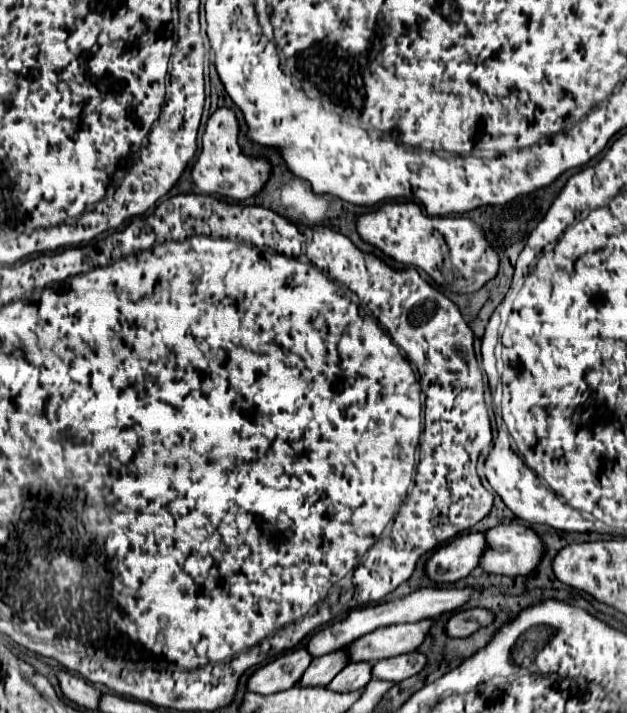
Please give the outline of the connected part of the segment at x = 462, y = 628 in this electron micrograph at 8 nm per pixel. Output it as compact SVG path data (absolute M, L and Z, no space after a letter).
M489 608L461 610L447 622L447 632L455 638L471 636L479 628L485 628L485 626L493 624L493 620L495 620L495 612L491 612Z

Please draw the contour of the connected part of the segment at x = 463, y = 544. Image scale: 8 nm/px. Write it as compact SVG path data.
M483 532L461 534L431 556L427 562L427 576L435 582L457 582L479 566L485 550L487 540Z

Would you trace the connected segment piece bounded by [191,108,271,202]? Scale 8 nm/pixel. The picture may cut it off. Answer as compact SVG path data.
M219 108L207 122L207 130L203 134L203 148L193 164L193 182L201 194L223 196L237 202L243 202L255 196L265 182L269 180L271 166L267 160L255 160L243 154L239 148L239 122L229 108Z

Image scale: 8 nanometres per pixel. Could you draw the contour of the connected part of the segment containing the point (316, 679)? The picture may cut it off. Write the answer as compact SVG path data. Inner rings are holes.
M339 648L337 652L329 652L325 656L319 656L311 662L305 676L297 686L311 686L311 684L329 684L345 666L349 664L347 648Z

